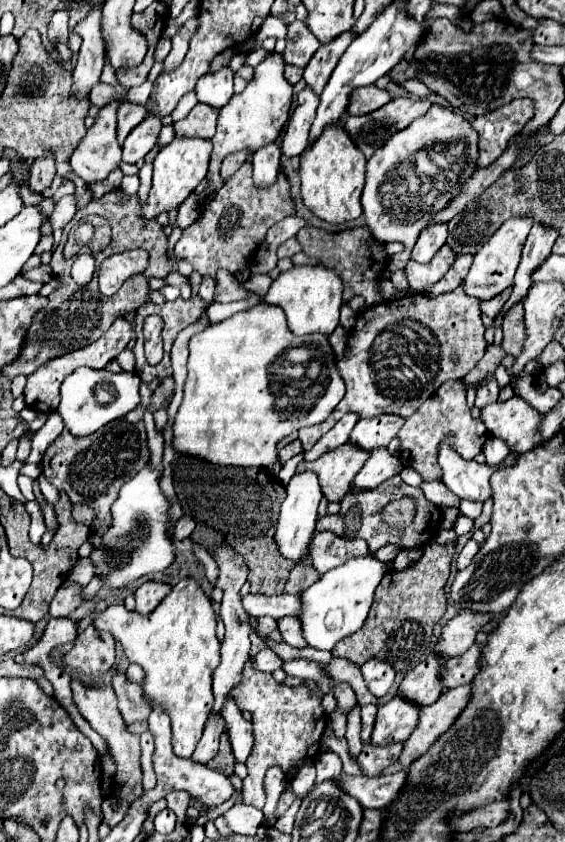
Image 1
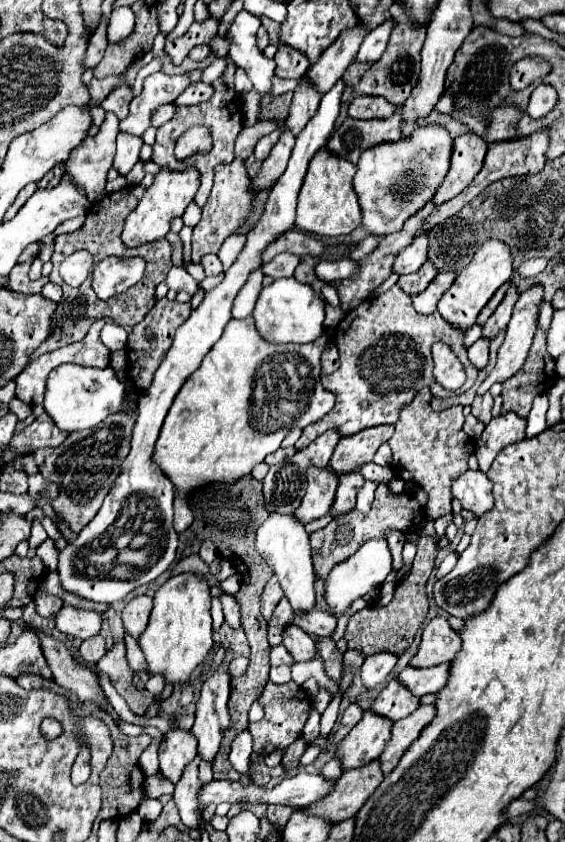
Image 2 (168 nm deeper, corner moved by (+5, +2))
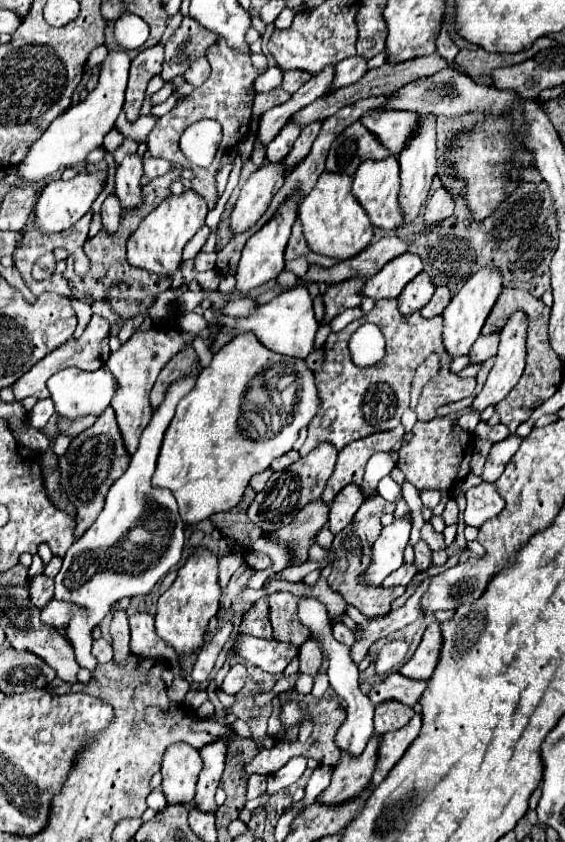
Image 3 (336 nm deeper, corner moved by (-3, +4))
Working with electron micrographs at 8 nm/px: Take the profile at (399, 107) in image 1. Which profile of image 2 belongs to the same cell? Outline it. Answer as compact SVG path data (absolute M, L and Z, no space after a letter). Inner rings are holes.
M399 114L387 120L355 120L347 118L343 126L331 136L327 150L339 158L357 164L359 156L377 144L395 142L401 138L401 118Z

